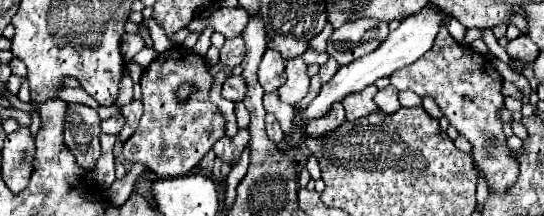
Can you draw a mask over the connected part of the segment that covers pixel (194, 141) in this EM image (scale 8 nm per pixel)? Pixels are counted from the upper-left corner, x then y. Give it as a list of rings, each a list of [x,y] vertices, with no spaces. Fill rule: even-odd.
[[[184,46],[170,48],[160,54],[142,74],[142,118],[136,132],[122,142],[122,154],[132,164],[150,168],[160,178],[184,176],[200,164],[212,144],[224,134],[224,118],[218,108],[208,100],[208,90],[214,76],[208,72],[206,62],[194,50]],[[180,84],[192,84],[194,92],[188,100],[180,100],[176,90]]]

